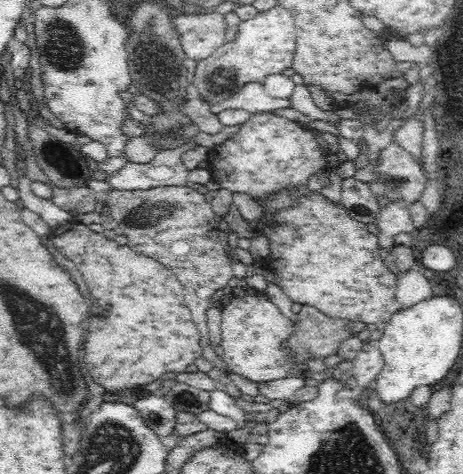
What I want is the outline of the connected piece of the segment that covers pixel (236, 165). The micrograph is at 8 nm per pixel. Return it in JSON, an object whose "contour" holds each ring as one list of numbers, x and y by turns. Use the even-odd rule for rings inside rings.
{"contour":[[254,112,250,120,238,125,238,134,222,142,216,149,212,149,207,169,218,186,230,192,250,194,257,202,262,202,280,191,304,187,312,174,324,172,327,167,326,157,328,152,318,140,318,134,307,130,306,126,270,112]]}

